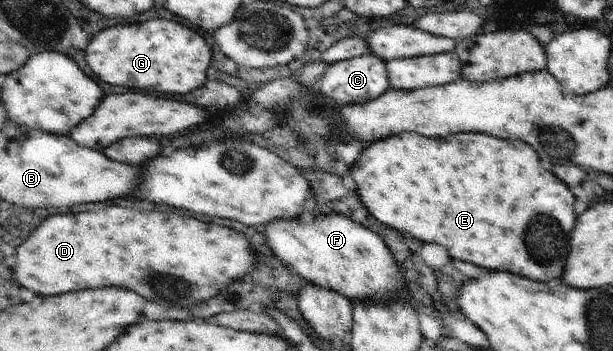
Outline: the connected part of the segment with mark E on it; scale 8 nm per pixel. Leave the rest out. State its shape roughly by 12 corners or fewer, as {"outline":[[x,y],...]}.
{"outline":[[402,132],[351,169],[454,259],[564,271],[577,199],[521,139]]}

